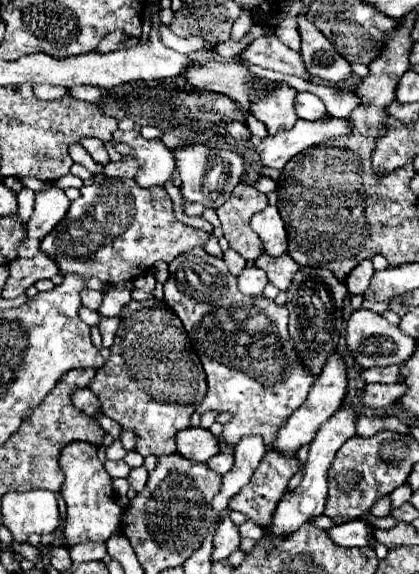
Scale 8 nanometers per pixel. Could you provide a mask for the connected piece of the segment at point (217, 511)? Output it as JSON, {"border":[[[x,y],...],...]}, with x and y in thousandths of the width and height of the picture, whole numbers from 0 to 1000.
{"border":[[[597,758],[592,765],[578,765],[563,779],[558,779],[558,796],[563,807],[554,814],[554,821],[544,821],[544,828],[535,828],[530,834],[530,855],[511,866],[506,883],[511,883],[511,901],[525,901],[530,890],[544,883],[544,869],[554,862],[563,862],[601,831],[606,817],[616,814],[616,800],[621,789],[630,789],[630,768],[621,765],[621,758]]]}

